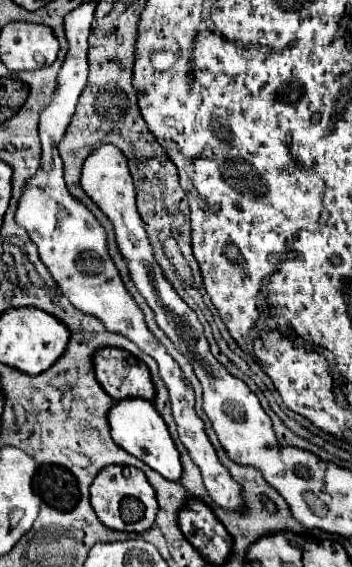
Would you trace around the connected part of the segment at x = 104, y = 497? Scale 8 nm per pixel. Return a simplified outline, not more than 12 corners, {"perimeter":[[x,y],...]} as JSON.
{"perimeter":[[108,465],[90,485],[90,503],[106,527],[150,529],[154,489],[140,469]]}

